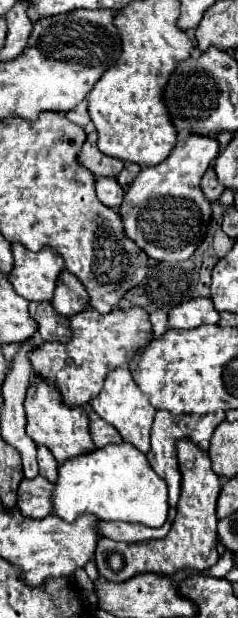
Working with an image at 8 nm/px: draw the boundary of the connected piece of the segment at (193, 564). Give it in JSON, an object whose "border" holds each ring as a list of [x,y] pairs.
{"border":[[[180,439],[176,445],[180,473],[182,473],[182,491],[176,505],[176,519],[172,529],[164,539],[142,541],[142,543],[120,543],[110,539],[100,539],[96,545],[96,565],[98,573],[106,581],[128,581],[136,573],[160,573],[172,575],[180,569],[210,569],[218,561],[216,551],[216,499],[220,493],[220,479],[210,467],[210,457],[206,451],[198,449],[190,439]]]}

